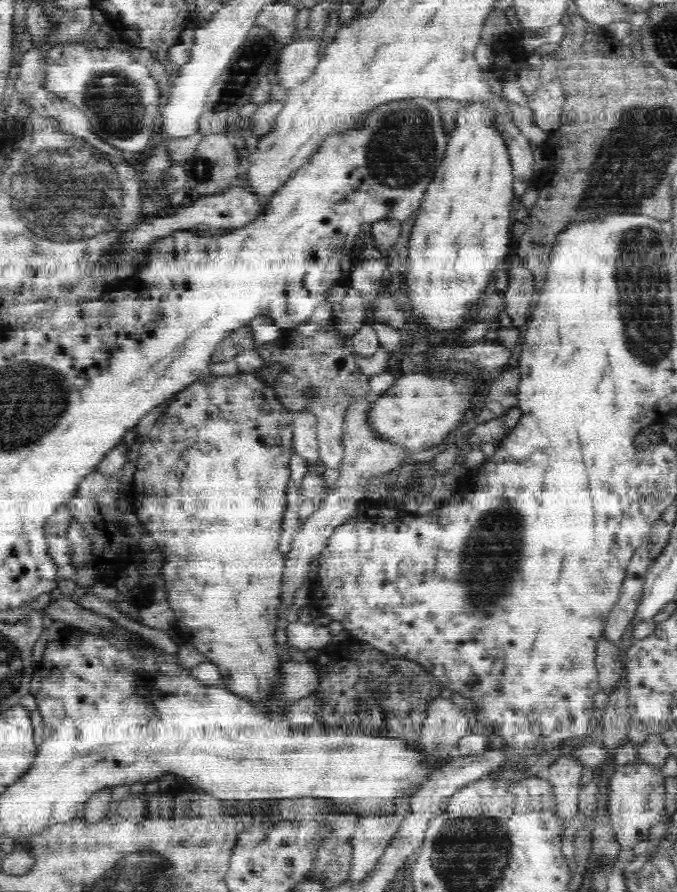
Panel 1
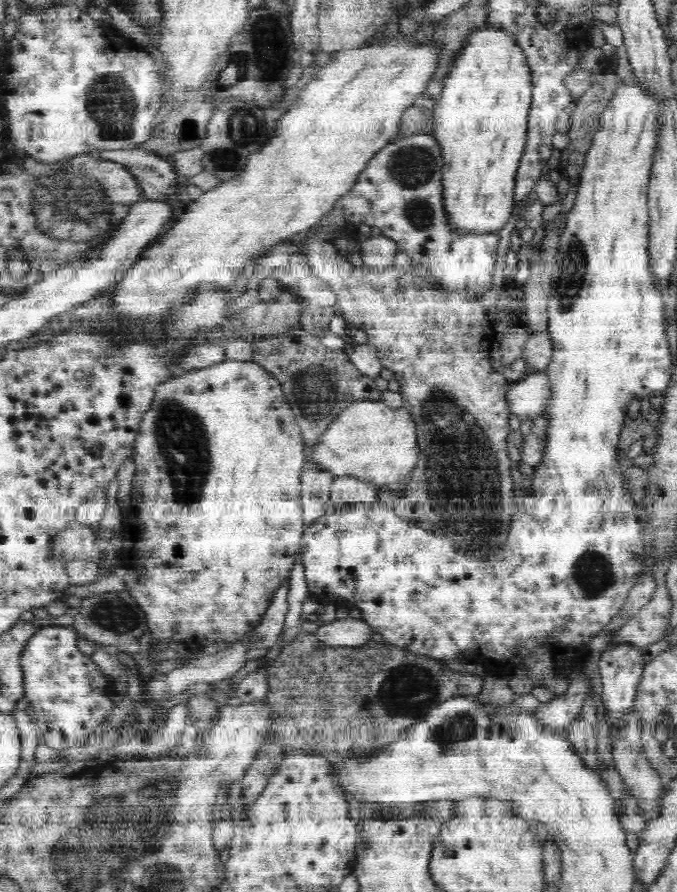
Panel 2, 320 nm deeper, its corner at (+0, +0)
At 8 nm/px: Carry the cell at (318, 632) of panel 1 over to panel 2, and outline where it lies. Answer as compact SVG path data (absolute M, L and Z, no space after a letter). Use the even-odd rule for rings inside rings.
M336 619L330 624L319 626L313 633L320 642L328 646L358 646L369 639L372 630L361 619Z

